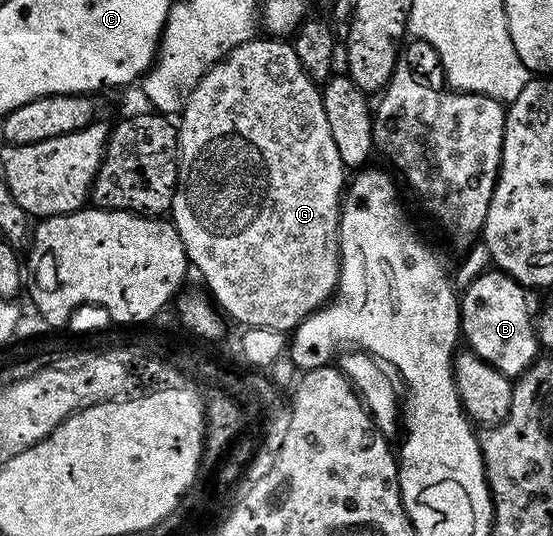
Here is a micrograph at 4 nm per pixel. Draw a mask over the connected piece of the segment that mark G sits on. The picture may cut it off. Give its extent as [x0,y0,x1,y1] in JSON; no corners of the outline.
[169,38,345,334]

